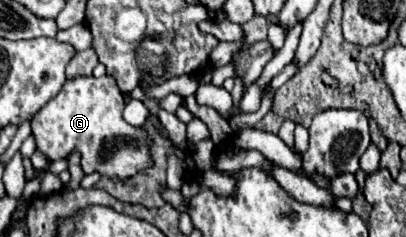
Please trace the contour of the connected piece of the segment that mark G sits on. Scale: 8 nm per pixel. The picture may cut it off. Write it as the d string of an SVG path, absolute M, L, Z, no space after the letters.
M104 74L102 78L76 78L68 80L60 94L52 98L36 116L30 120L32 136L36 138L36 152L44 154L50 162L66 160L74 150L80 152L80 166L84 174L98 172L100 176L116 180L128 180L154 166L152 146L146 138L144 128L130 126L122 118L124 94L120 92L114 76Z

